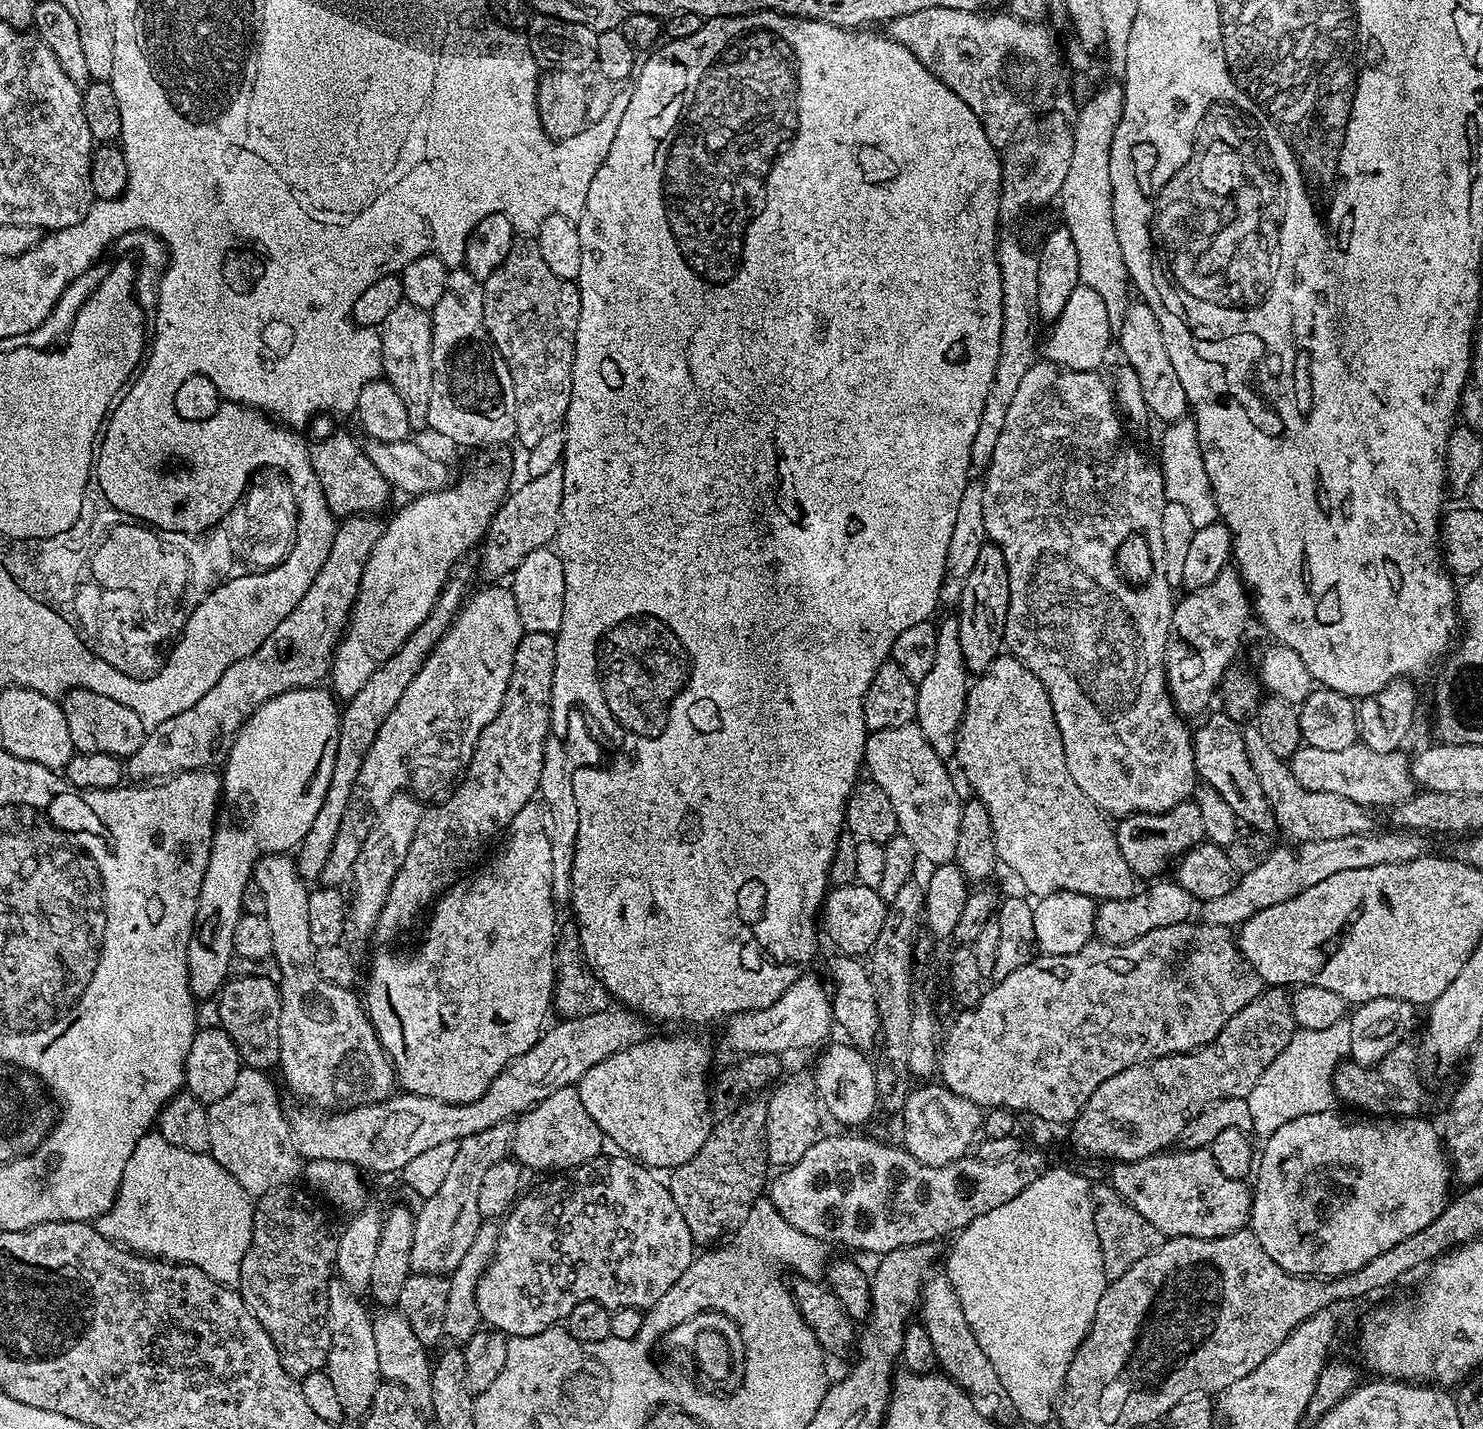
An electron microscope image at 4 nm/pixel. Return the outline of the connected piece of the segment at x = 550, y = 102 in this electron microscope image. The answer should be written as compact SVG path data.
M556 70L551 73L541 75L536 86L536 109L540 115L540 124L544 127L547 136L553 138L563 138L572 136L576 132L588 128L610 106L614 95L613 81L595 70L585 70L583 72L566 72Z

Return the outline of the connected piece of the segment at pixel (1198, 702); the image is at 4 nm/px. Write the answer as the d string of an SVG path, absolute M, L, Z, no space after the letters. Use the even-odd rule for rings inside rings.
M1225 566L1216 578L1206 586L1191 589L1187 594L1175 601L1172 609L1172 621L1168 627L1166 642L1166 658L1164 666L1168 670L1168 691L1172 693L1172 702L1176 711L1185 718L1193 718L1217 695L1220 682L1225 672L1233 667L1232 659L1240 648L1240 639L1244 636L1244 627L1248 624L1248 616L1253 615L1254 604L1250 599L1249 589L1240 578L1235 567Z

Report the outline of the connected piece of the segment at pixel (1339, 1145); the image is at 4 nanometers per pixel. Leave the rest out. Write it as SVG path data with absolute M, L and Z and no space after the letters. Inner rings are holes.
M1336 1110L1319 1112L1318 1114L1302 1114L1302 1118L1294 1118L1274 1130L1272 1136L1263 1141L1264 1153L1259 1153L1258 1163L1254 1168L1254 1187L1252 1188L1252 1218L1250 1229L1260 1241L1262 1249L1277 1263L1282 1270L1291 1276L1331 1278L1340 1277L1347 1272L1355 1272L1391 1247L1405 1242L1412 1234L1430 1226L1442 1214L1448 1194L1448 1176L1450 1180L1450 1164L1442 1147L1442 1136L1428 1120L1421 1118L1360 1118L1364 1120L1347 1120L1339 1116Z

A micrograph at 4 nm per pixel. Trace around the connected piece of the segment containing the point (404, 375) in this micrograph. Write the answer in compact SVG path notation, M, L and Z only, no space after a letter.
M402 302L386 314L386 318L378 325L380 333L380 367L383 379L389 380L398 390L398 398L402 398L402 406L408 411L408 423L413 429L424 428L428 422L430 410L430 382L432 381L432 317L425 309Z

